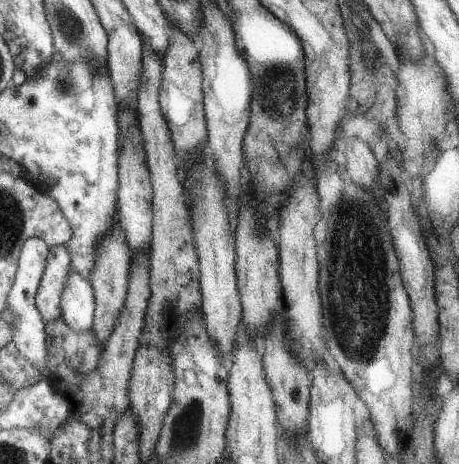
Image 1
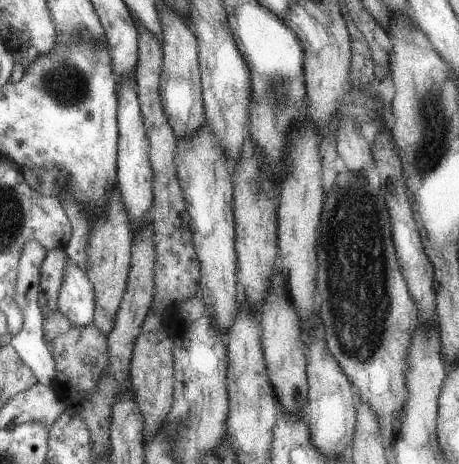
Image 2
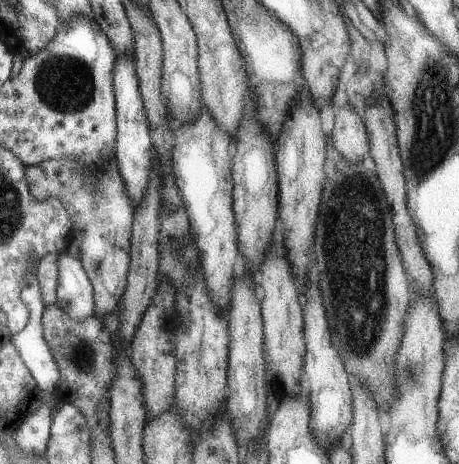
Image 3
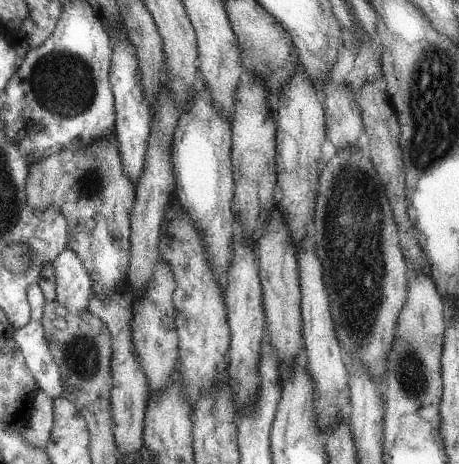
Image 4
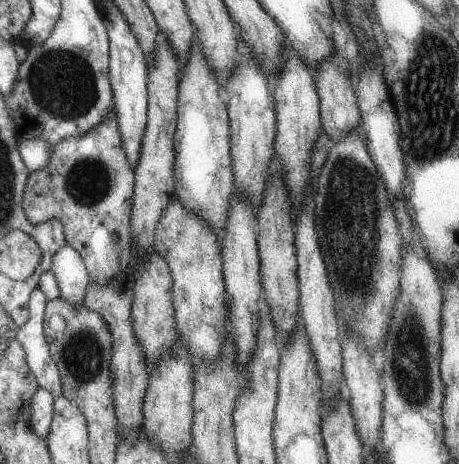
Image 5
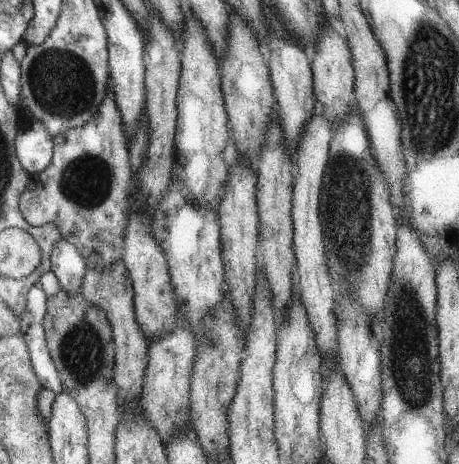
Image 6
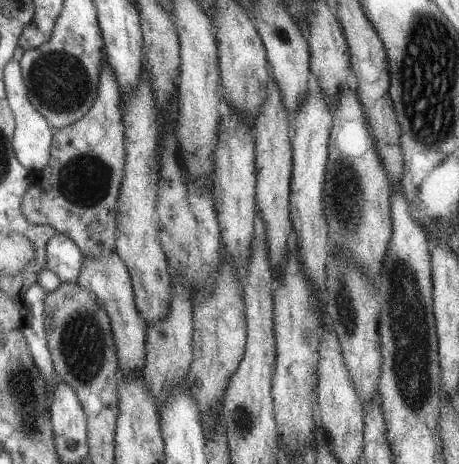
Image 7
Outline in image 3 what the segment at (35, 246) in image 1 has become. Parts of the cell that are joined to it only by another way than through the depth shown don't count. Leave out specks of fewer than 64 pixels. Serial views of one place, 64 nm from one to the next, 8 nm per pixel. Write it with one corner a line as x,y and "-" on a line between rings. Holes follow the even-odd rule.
37,272
25,276
25,280
23,280
23,290
21,290
21,300
25,302
25,306
27,306
27,310
29,310
29,318
27,318
25,328
23,328
21,332
13,334
9,342
19,350
23,362
27,364
27,368
29,368
31,374
33,374
33,378
37,380
37,388
43,390
43,392
55,394
55,390
57,390
57,380
59,380
59,366
57,366
57,362
55,362
53,354
49,352
49,346
47,346
47,342
45,342
45,338
43,338
43,322
41,322
41,316
43,316
43,312
45,312
45,304
43,304
43,300
41,300
41,288
39,288

